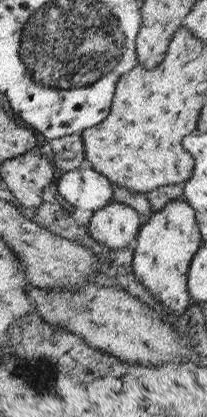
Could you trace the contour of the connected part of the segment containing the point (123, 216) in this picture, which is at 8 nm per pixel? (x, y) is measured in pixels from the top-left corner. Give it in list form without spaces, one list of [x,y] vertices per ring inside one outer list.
[[[109,201],[95,209],[88,221],[88,234],[111,250],[126,247],[138,232],[141,216],[129,205]]]

